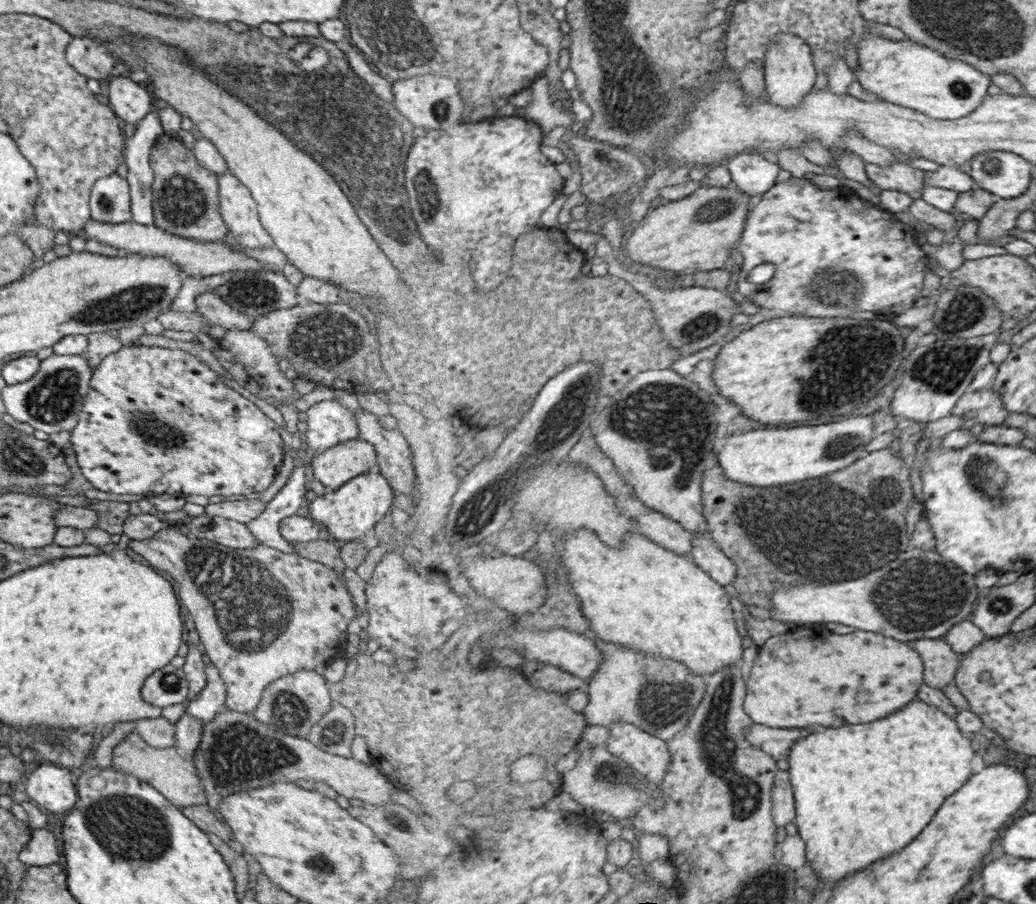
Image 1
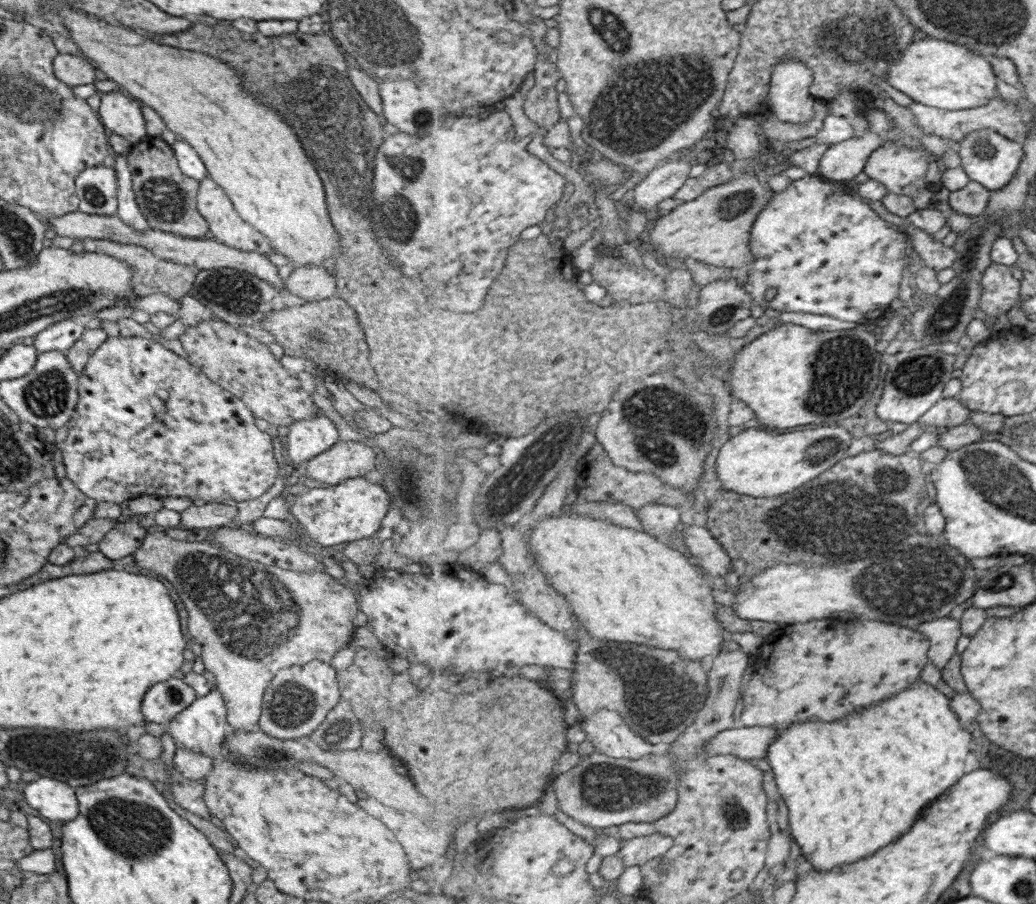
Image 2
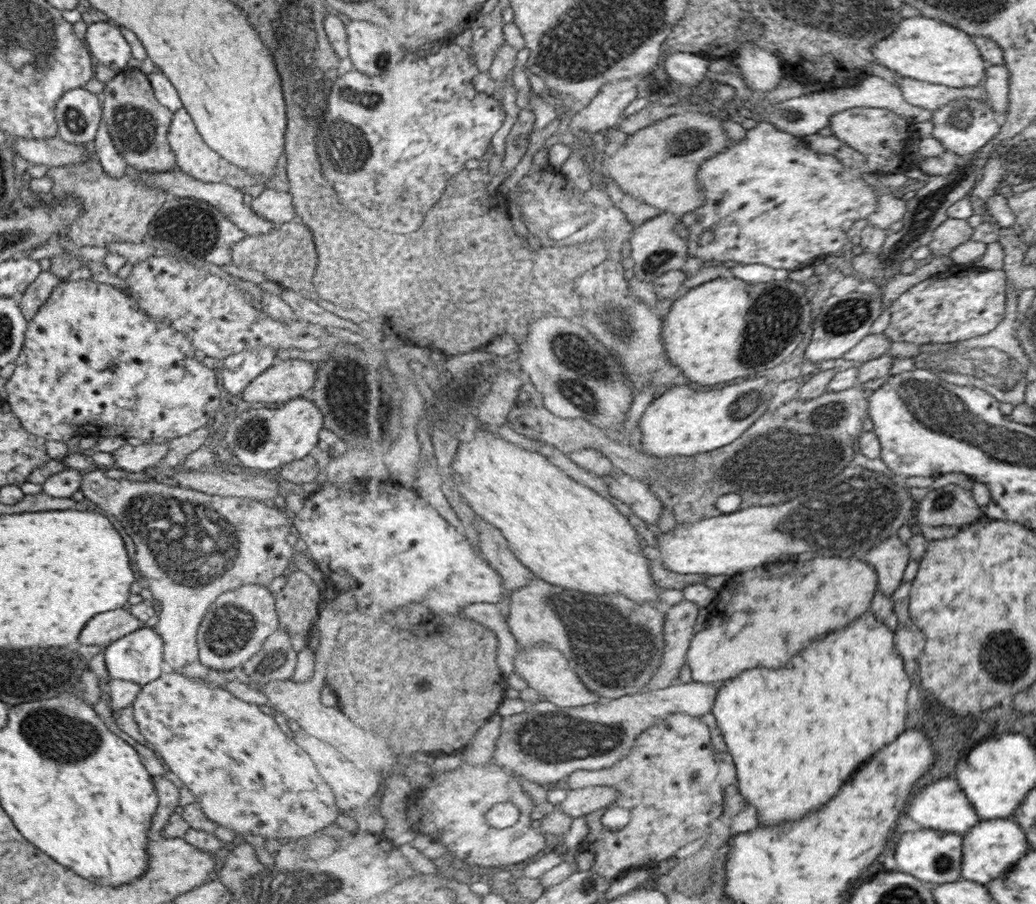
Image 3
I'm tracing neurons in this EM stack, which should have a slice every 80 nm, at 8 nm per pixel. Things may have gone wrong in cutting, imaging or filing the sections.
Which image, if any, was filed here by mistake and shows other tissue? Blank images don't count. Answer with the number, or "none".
none

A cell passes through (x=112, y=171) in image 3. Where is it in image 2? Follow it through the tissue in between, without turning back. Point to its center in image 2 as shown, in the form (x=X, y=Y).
(x=128, y=212)

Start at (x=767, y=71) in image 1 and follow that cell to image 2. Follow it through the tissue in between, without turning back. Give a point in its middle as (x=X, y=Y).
(x=793, y=96)

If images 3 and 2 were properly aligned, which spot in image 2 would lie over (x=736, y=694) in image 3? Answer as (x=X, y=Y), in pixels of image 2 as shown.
(x=787, y=738)

